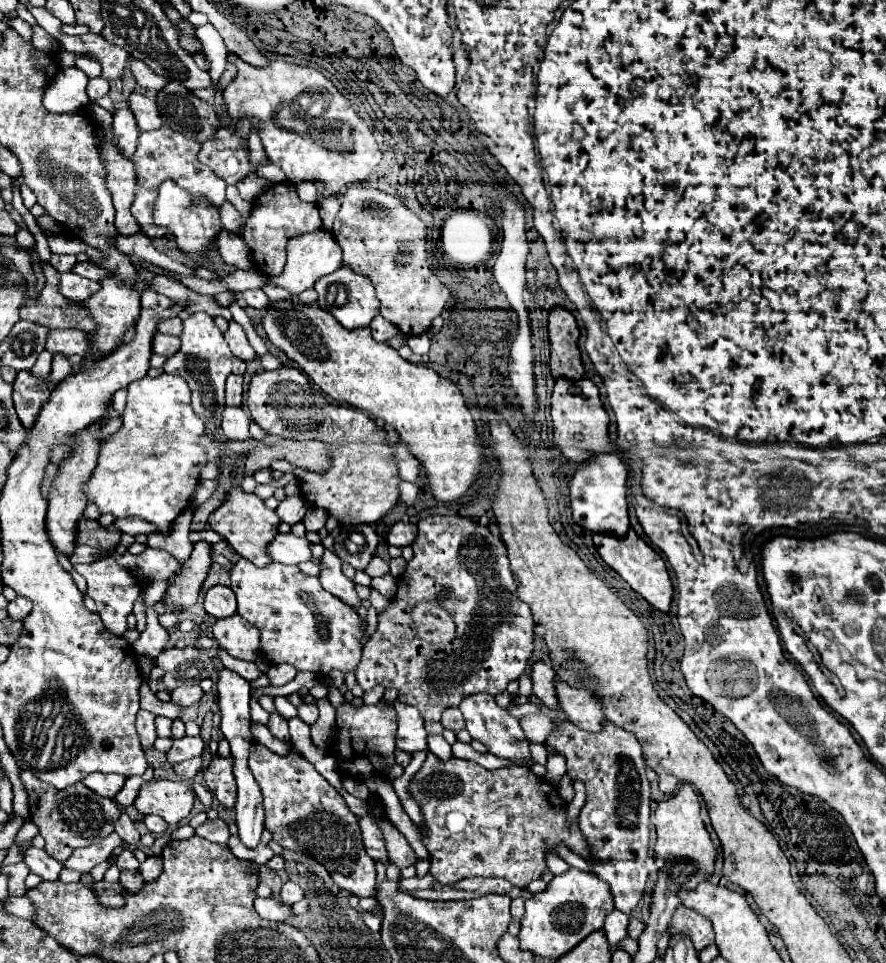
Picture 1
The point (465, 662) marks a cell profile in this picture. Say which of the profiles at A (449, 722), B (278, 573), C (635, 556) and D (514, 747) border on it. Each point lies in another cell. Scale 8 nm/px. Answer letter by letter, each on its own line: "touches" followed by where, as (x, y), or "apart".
A: touches (445, 709)
B: touches (359, 660)
C: apart
D: touches (475, 693)

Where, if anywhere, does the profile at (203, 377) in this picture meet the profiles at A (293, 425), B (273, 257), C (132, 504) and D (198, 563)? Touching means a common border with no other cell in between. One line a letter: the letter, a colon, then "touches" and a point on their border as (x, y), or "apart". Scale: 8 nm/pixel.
A: apart
B: apart
C: touches (190, 394)
D: apart

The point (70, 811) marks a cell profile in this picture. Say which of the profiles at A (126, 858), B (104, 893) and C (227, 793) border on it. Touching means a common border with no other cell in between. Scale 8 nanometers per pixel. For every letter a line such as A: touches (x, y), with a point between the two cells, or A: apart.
A: apart
B: apart
C: apart

